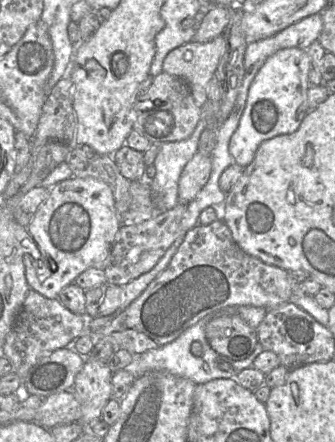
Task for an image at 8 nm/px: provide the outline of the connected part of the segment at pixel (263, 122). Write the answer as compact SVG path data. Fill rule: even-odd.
M285 48L271 55L254 78L238 128L229 142L233 162L247 167L266 140L295 132L308 114L310 57L301 48Z

